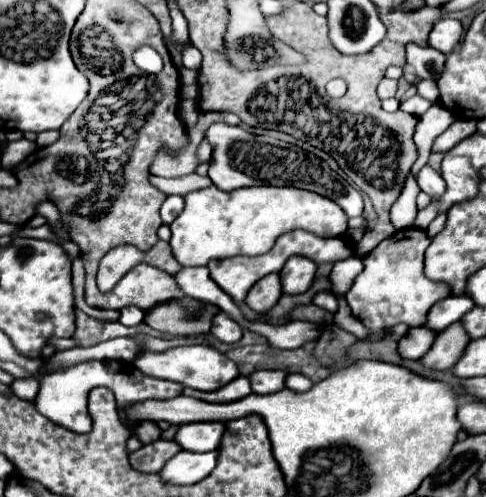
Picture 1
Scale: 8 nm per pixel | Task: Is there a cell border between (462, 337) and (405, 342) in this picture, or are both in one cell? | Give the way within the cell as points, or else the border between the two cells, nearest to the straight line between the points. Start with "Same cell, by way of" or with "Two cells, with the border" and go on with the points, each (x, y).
Two cells, with the border (421, 360), (428, 354), (428, 351), (431, 351), (432, 345), (435, 343), (435, 340), (439, 336), (439, 332)

